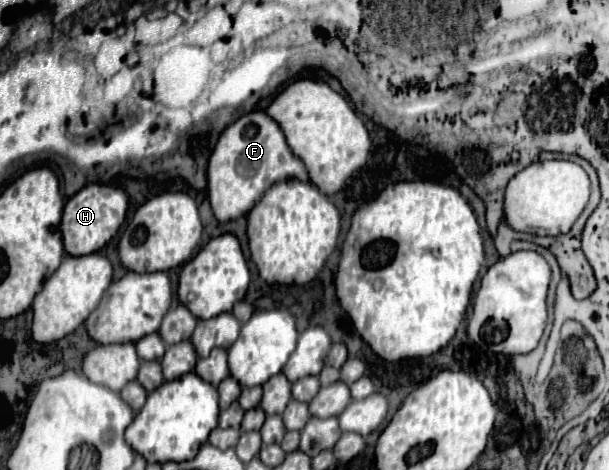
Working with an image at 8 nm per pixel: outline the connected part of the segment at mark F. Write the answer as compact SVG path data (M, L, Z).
M250 112L230 124L208 162L208 200L218 222L228 222L244 216L262 198L266 188L280 180L296 178L308 182L308 174L298 158L290 152L280 126L264 112Z

